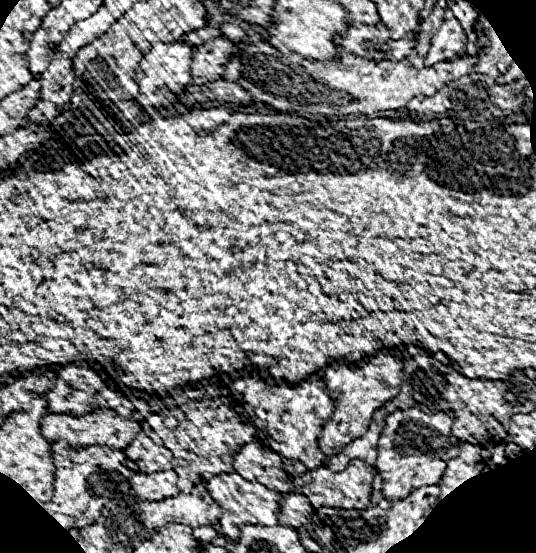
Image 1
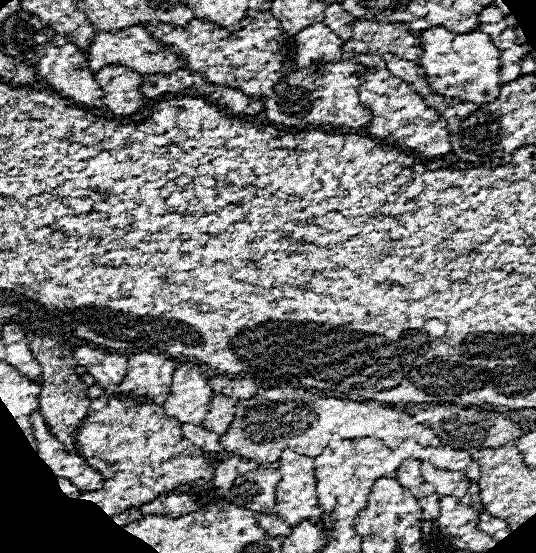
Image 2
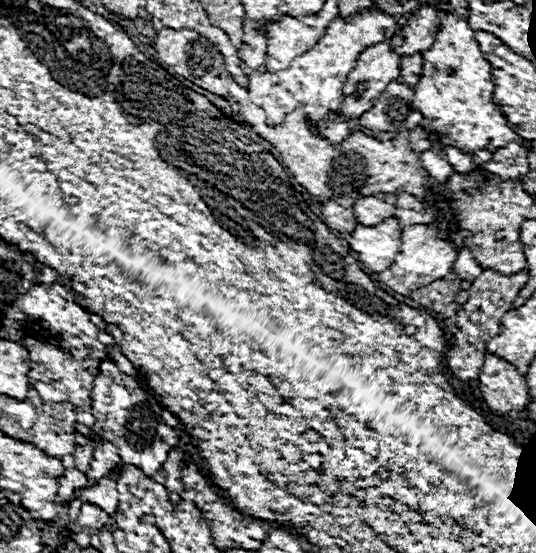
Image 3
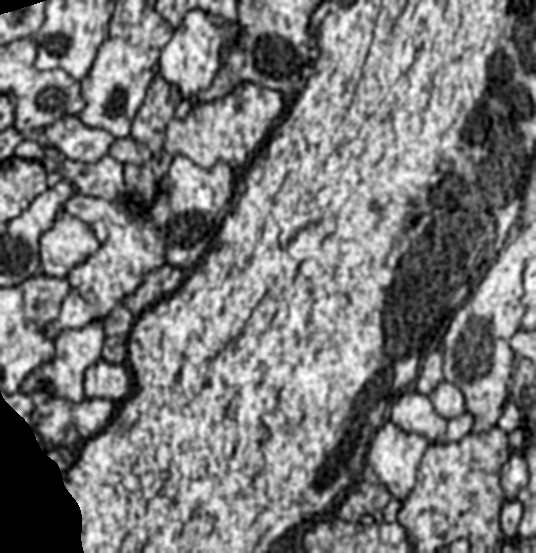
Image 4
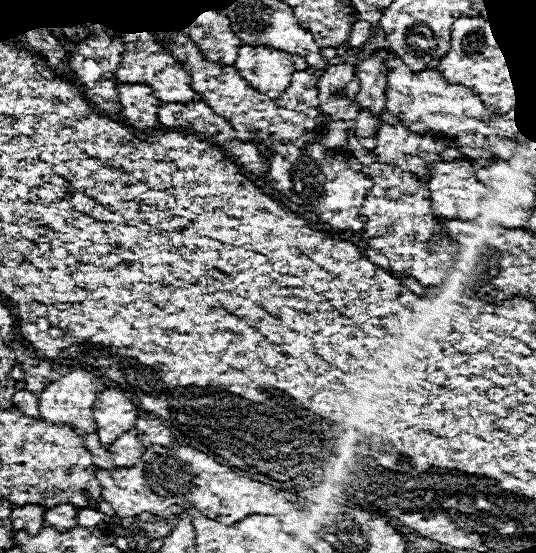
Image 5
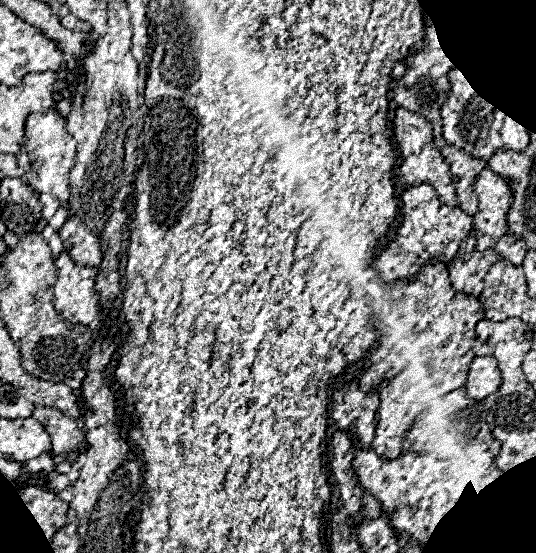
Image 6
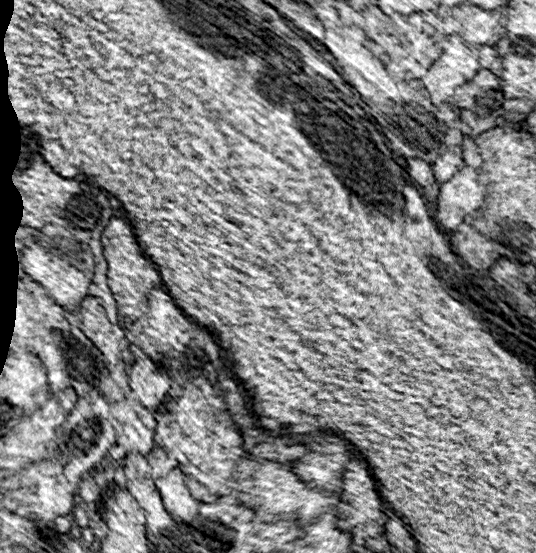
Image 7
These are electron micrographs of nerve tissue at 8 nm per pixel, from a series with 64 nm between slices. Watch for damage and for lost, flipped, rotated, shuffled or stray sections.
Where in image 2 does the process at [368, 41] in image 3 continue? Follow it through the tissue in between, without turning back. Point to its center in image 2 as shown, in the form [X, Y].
[345, 470]

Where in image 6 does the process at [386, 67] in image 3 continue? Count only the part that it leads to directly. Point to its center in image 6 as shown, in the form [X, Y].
[46, 162]

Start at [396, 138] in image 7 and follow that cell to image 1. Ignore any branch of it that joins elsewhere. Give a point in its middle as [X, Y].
[351, 84]

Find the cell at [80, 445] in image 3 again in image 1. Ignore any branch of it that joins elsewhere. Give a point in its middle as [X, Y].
[295, 508]

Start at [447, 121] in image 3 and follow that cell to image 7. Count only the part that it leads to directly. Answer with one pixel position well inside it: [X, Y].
[533, 39]

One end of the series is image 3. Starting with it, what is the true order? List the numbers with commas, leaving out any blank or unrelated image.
3, 5, 4, 2, 7, 1, 6

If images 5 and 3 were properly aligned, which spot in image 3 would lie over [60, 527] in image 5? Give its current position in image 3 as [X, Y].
[482, 146]

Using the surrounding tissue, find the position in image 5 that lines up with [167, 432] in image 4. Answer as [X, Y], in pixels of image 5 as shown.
[95, 175]

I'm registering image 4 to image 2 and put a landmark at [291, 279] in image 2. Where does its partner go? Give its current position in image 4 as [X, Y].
[344, 276]

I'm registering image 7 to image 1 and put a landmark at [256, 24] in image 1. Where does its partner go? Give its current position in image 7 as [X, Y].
[461, 107]

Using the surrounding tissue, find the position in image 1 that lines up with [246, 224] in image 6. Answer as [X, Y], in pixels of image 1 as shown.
[257, 226]

